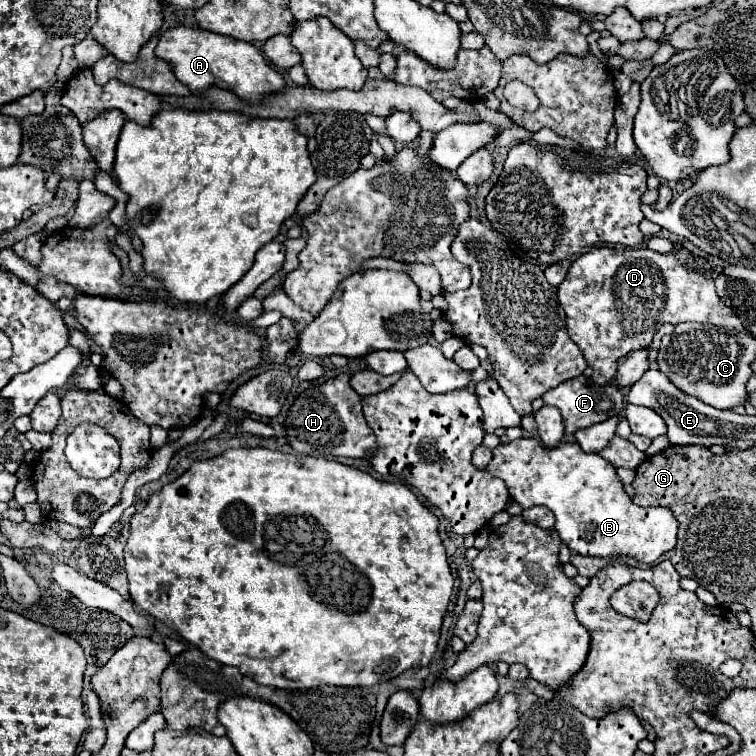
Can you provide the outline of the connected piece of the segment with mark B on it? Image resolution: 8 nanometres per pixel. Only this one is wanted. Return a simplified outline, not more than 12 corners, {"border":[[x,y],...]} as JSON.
{"border":[[519,438],[489,474],[523,508],[545,504],[583,556],[655,562],[669,508],[641,508],[615,468],[575,442]]}

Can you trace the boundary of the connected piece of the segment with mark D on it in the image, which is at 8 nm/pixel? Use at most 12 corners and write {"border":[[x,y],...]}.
{"border":[[593,248],[559,284],[595,384],[661,324],[741,330],[715,282],[649,248]]}

